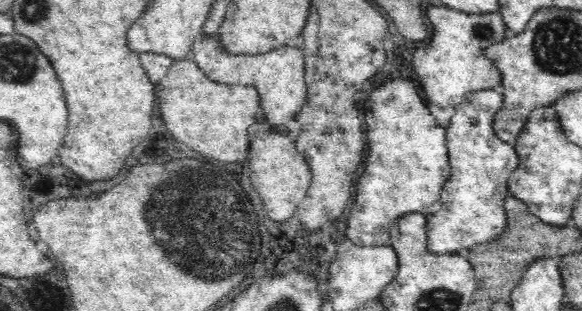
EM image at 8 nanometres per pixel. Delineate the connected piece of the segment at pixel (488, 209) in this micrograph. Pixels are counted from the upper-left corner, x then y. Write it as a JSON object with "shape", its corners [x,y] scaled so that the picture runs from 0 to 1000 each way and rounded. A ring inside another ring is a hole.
{"shape":[[[825,286],[823,293],[801,299],[796,331],[790,331],[784,347],[782,360],[773,383],[775,402],[768,408],[768,473],[771,473],[771,518],[775,518],[775,576],[765,588],[761,601],[761,672],[741,698],[734,698],[734,762],[735,762],[735,797],[741,810],[749,817],[782,817],[790,801],[808,801],[814,788],[837,785],[856,765],[871,736],[871,691],[868,691],[868,633],[871,633],[871,576],[878,576],[880,556],[892,537],[893,511],[883,466],[878,466],[864,453],[849,418],[849,376],[851,367],[863,347],[866,328],[864,296],[847,286]]]}

